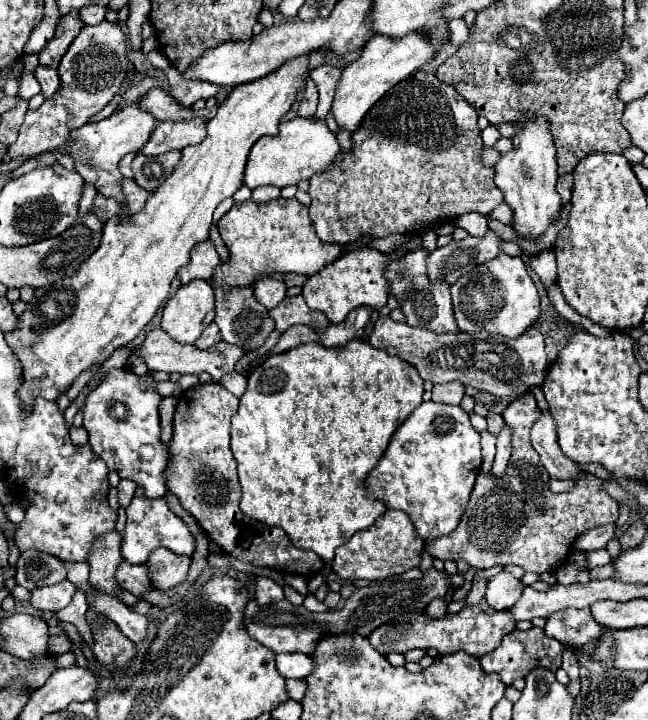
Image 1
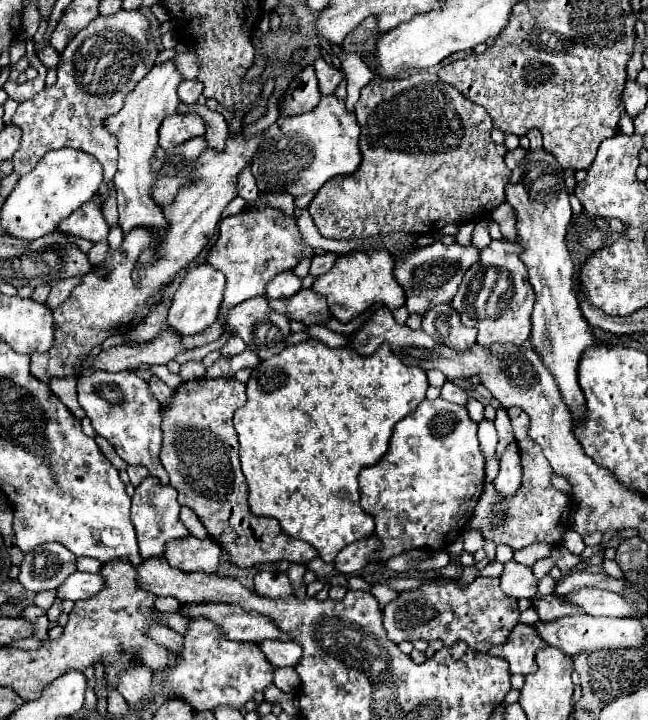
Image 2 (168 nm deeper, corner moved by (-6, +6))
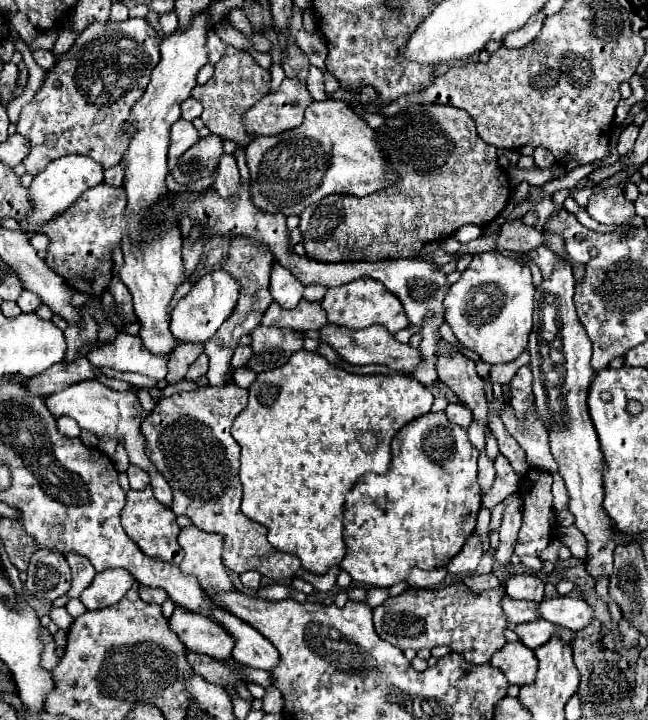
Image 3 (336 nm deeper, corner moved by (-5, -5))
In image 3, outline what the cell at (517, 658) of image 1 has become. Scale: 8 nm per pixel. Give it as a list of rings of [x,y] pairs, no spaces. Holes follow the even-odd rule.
[[[521,642],[505,644],[499,652],[493,654],[489,664],[503,670],[509,684],[525,686],[535,680],[537,658],[535,658],[533,650],[525,648],[525,644],[521,644]]]

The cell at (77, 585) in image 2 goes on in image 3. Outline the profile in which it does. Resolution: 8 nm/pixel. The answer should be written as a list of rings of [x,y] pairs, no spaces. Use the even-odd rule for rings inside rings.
[[[111,568],[107,572],[99,572],[91,586],[85,588],[81,594],[81,602],[87,606],[87,610],[99,610],[105,606],[117,604],[127,590],[135,584],[135,578],[125,568]]]

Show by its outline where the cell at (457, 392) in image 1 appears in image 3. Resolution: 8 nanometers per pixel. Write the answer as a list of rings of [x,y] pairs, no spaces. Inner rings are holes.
[[[449,404],[447,406],[447,410],[445,410],[445,414],[447,414],[447,418],[453,422],[453,424],[457,424],[457,426],[461,426],[461,428],[469,428],[469,424],[471,424],[471,420],[473,420],[473,416],[469,414],[469,410],[463,406],[463,404]]]

